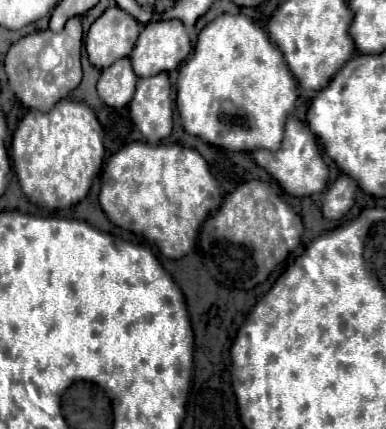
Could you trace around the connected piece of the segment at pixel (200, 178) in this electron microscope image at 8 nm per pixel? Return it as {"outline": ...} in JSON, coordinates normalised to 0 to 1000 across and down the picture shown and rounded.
{"outline":[[[337,331],[293,357],[264,396],[259,480],[280,513],[321,536],[368,545],[409,569],[435,601],[472,601],[503,573],[518,522],[575,476],[565,424],[549,415],[534,373],[466,336],[389,340]]]}

